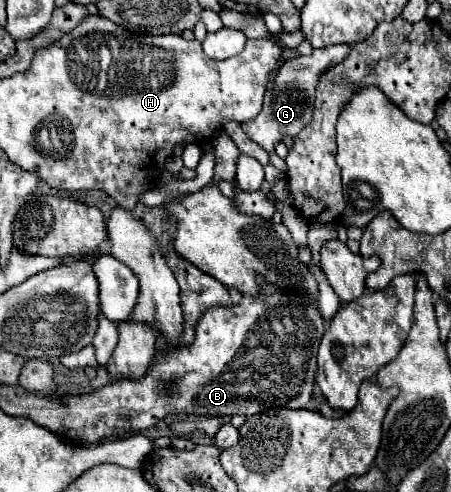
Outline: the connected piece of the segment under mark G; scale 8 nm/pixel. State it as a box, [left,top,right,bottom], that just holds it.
[242,45,352,151]

